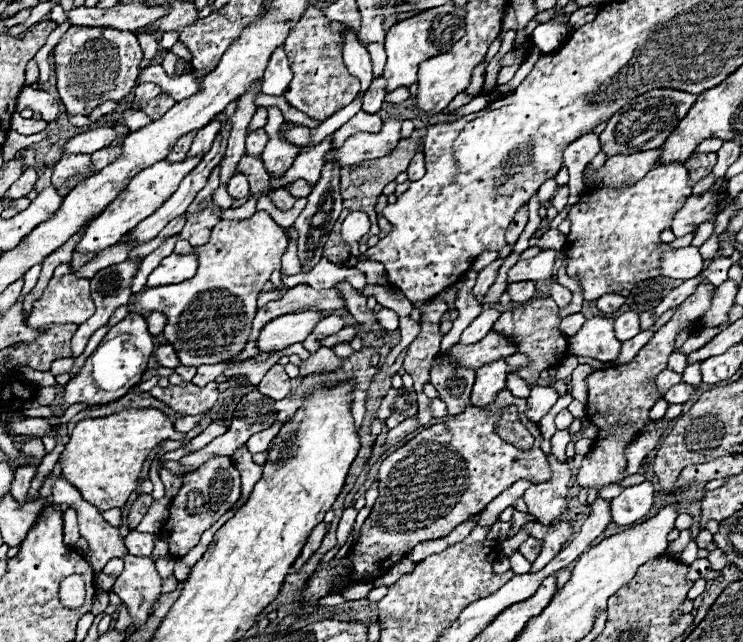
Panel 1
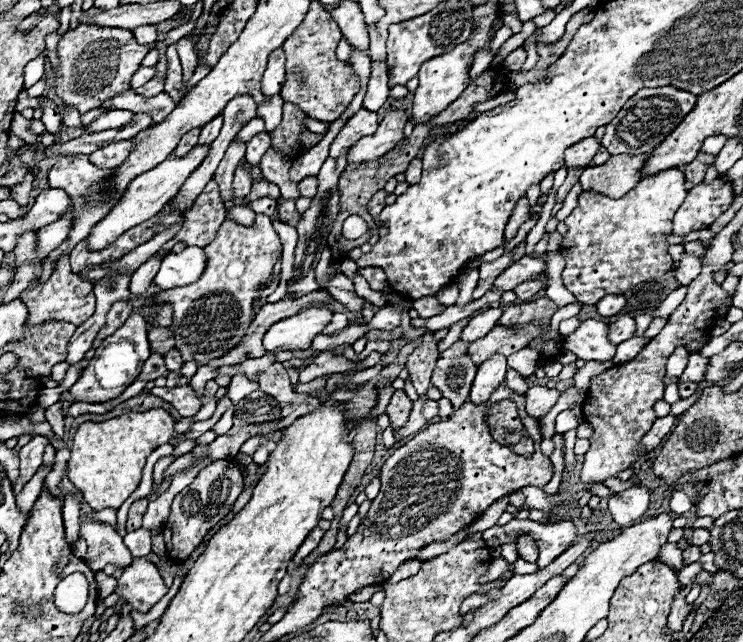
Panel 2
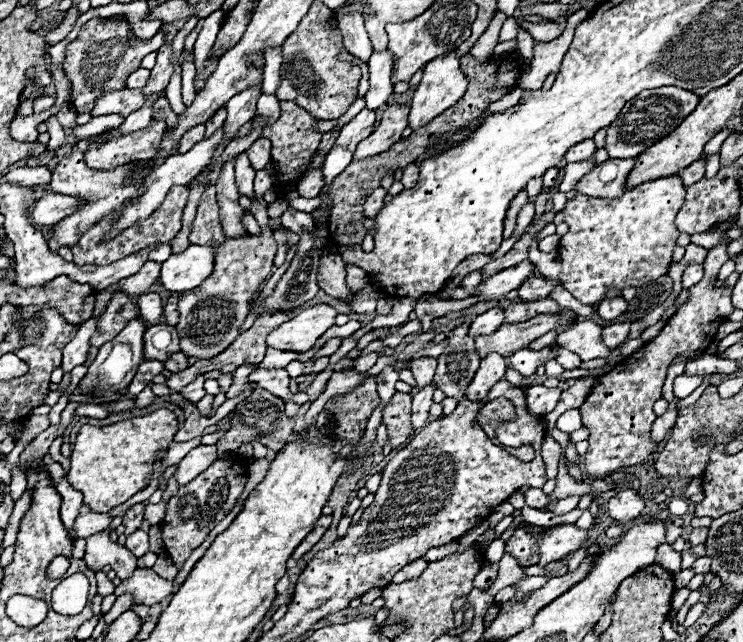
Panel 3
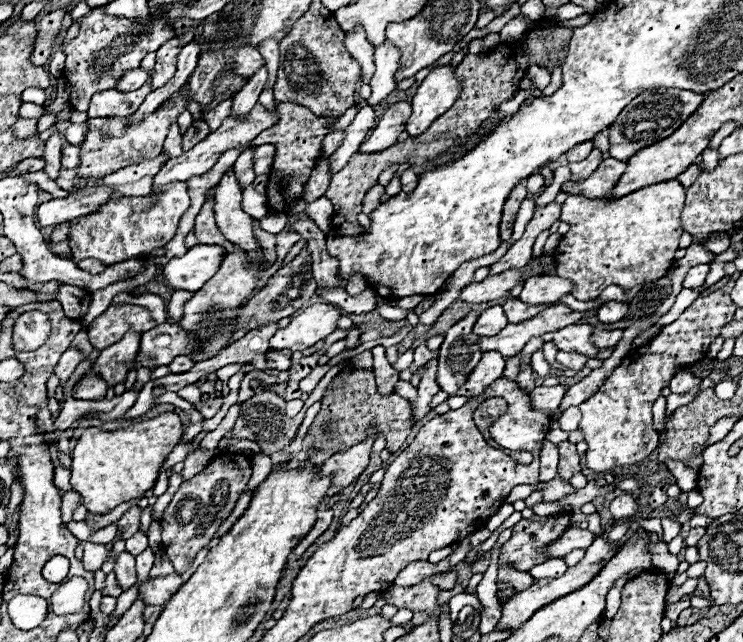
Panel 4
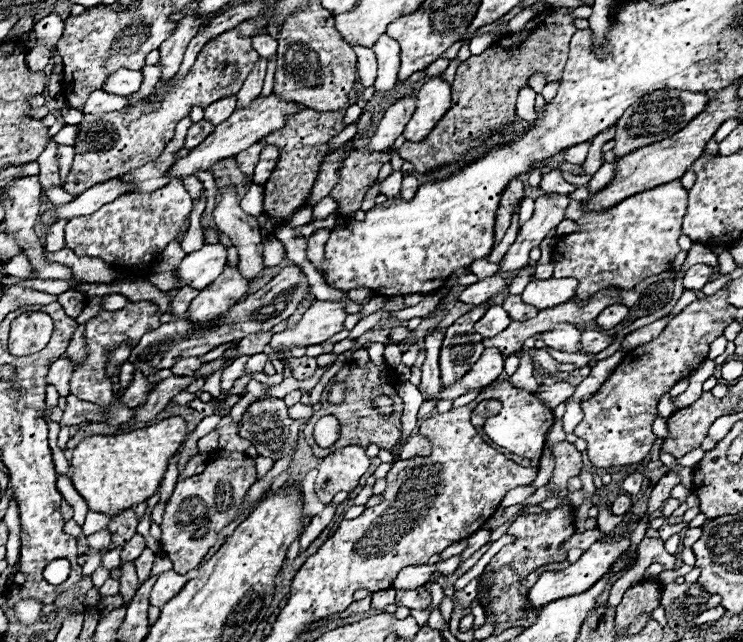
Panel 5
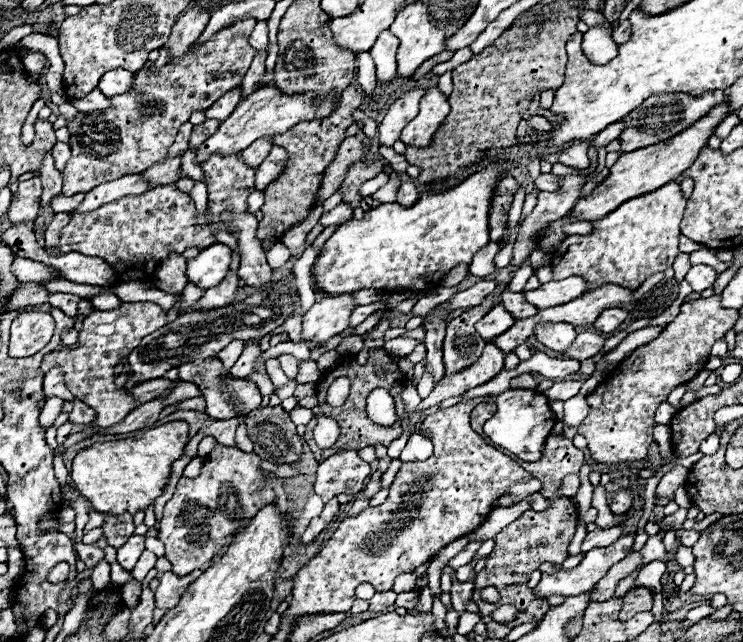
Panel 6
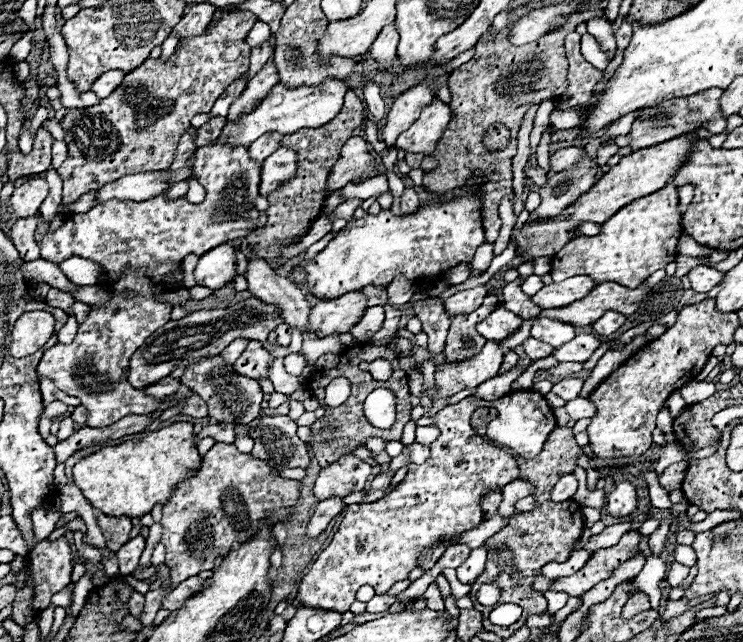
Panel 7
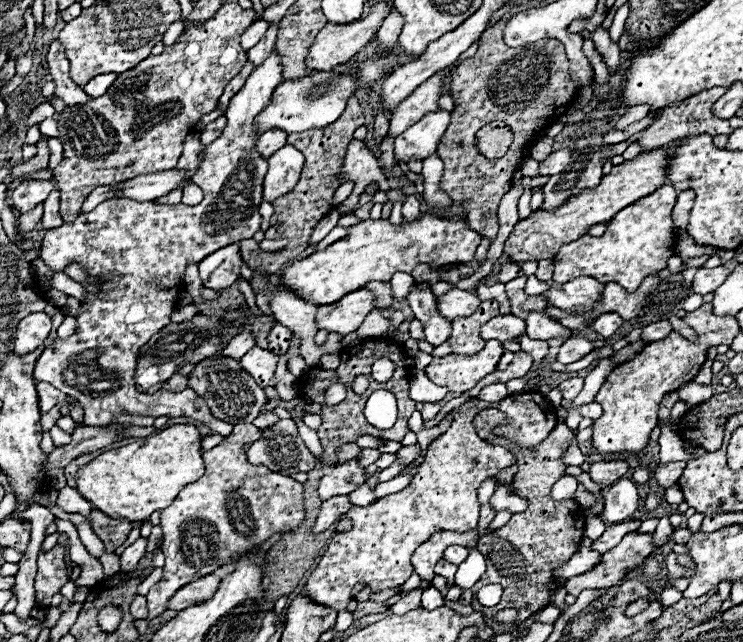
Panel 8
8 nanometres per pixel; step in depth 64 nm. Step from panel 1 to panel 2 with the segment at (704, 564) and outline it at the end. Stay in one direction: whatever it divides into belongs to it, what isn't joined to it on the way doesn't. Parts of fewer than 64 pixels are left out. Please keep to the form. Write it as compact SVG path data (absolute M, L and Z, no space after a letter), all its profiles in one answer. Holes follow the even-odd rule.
M694 562L694 564L690 564L690 566L684 566L680 572L678 572L678 582L682 584L682 586L690 586L692 584L692 580L696 578L696 574L702 570L702 566L698 564L698 562Z

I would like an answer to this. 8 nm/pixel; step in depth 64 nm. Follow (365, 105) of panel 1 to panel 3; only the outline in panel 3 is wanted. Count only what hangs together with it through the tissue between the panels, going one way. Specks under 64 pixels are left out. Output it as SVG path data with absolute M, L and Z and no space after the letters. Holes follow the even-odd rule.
M390 50L374 52L370 56L368 68L370 68L370 90L366 94L366 106L376 110L392 94L394 84L392 84L390 76L392 76L392 70L394 70L394 56L390 54Z

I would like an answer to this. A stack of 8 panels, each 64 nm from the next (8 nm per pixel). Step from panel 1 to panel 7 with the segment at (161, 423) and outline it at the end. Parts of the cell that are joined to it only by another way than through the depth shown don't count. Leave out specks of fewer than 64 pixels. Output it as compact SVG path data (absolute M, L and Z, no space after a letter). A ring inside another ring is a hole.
M176 422L166 428L160 428L156 432L150 432L140 442L124 442L118 446L108 446L98 450L96 454L82 458L74 466L74 484L82 490L84 498L98 510L106 512L108 516L130 516L130 518L142 518L148 514L156 504L166 504L170 496L174 496L180 482L194 476L192 470L202 468L202 458L196 450L196 434L190 422Z

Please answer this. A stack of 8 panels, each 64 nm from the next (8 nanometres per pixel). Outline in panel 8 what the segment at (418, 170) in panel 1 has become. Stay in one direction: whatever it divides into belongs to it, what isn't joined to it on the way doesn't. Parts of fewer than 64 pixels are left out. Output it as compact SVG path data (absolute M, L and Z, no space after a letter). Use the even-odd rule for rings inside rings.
M410 194L410 196L406 198L406 202L404 202L404 206L402 206L402 216L404 216L406 222L414 222L414 220L418 220L420 210L418 210L418 200L416 200L414 194Z

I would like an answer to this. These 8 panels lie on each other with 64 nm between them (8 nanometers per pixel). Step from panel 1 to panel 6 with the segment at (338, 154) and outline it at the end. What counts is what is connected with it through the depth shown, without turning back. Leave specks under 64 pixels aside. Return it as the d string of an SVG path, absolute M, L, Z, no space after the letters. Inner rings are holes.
M414 88L408 90L406 94L402 94L386 112L382 124L378 126L378 142L380 146L394 146L394 142L398 140L402 128L414 120L414 116L418 116L418 104L420 100L426 96L426 90L422 88Z

